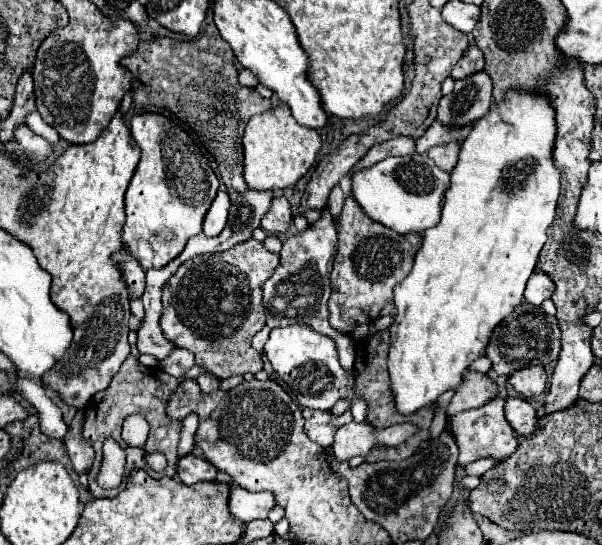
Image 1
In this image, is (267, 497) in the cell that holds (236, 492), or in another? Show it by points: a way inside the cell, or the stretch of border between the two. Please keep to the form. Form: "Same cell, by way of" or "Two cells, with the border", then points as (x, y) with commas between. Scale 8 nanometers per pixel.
Same cell, by way of (262, 498)

